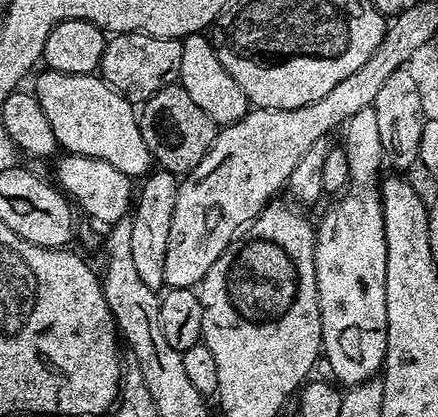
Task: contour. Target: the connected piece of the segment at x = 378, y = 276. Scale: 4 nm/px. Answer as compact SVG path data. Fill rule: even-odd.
M372 106L363 108L363 112L355 112L343 127L345 139L343 145L347 152L347 168L349 169L349 184L343 193L336 199L337 202L321 218L321 223L316 223L317 239L315 240L315 284L317 285L317 303L319 304L319 316L321 317L321 349L324 361L329 361L329 366L333 369L333 374L338 378L338 383L345 382L346 387L357 386L361 382L374 377L384 367L385 353L387 352L387 240L385 239L385 225L383 224L383 208L381 207L381 183L383 173L381 166L385 162L383 144L379 141L379 127L377 117Z

